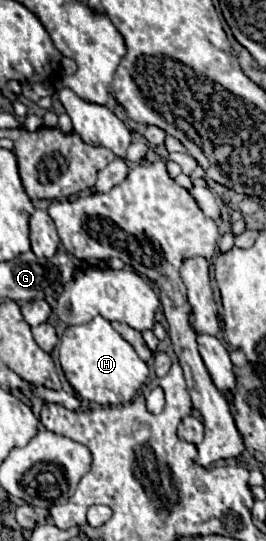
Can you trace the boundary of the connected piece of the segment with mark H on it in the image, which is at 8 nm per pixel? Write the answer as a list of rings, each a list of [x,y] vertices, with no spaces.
[[[102,316],[64,330],[60,340],[60,366],[76,394],[82,400],[100,406],[118,406],[132,400],[148,378],[146,362],[140,360],[136,350]]]

